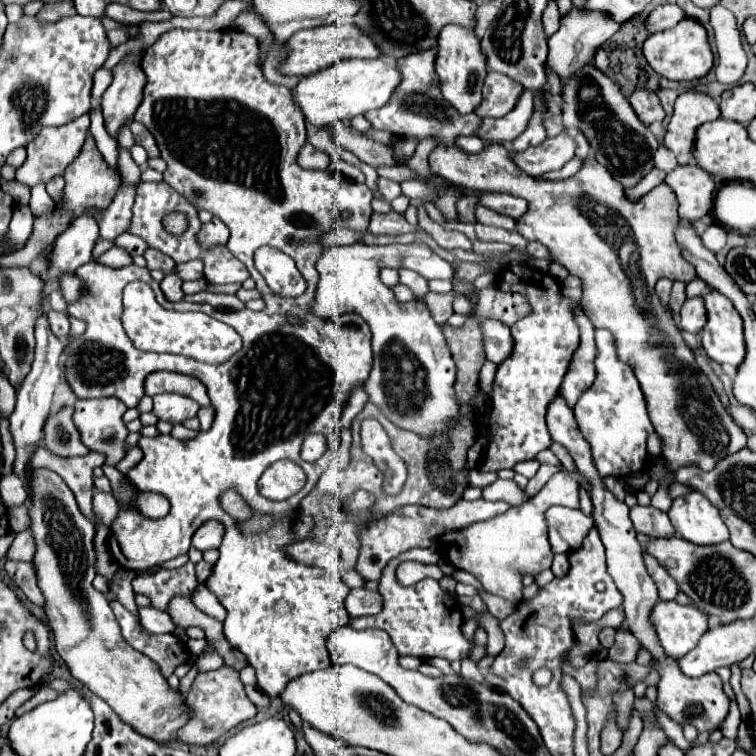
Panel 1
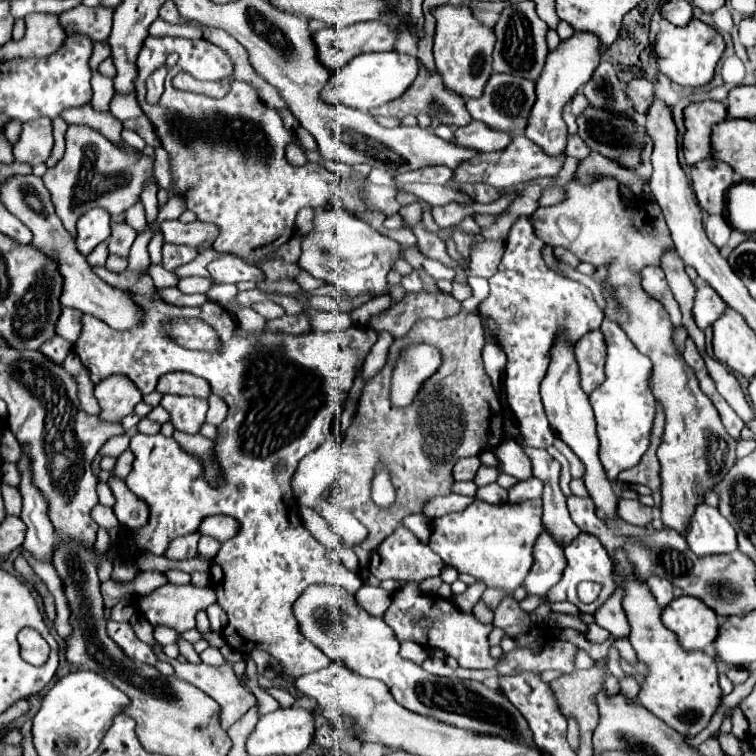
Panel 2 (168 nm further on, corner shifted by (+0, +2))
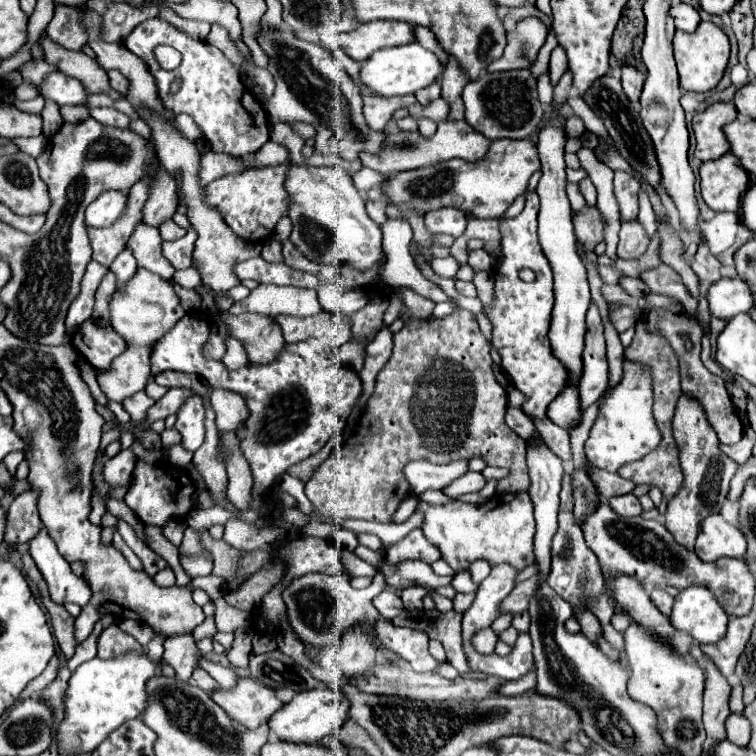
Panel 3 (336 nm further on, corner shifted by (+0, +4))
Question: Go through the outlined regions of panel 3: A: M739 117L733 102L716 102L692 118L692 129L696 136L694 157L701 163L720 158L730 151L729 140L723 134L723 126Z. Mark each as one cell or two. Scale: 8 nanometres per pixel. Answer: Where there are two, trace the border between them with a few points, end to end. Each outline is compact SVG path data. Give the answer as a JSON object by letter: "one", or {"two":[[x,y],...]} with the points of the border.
{"A":"one"}

